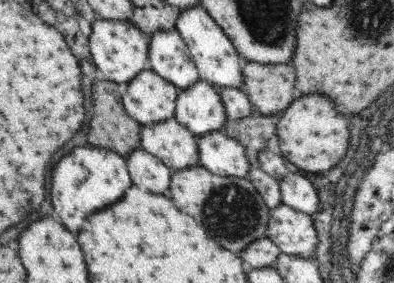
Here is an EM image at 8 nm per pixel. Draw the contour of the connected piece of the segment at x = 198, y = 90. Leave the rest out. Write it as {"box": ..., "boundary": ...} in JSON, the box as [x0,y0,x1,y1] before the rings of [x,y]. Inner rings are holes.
{"box":[174,80,228,136],"boundary":[[[202,80],[179,89],[174,117],[195,136],[223,130],[228,119],[217,87]]]}

